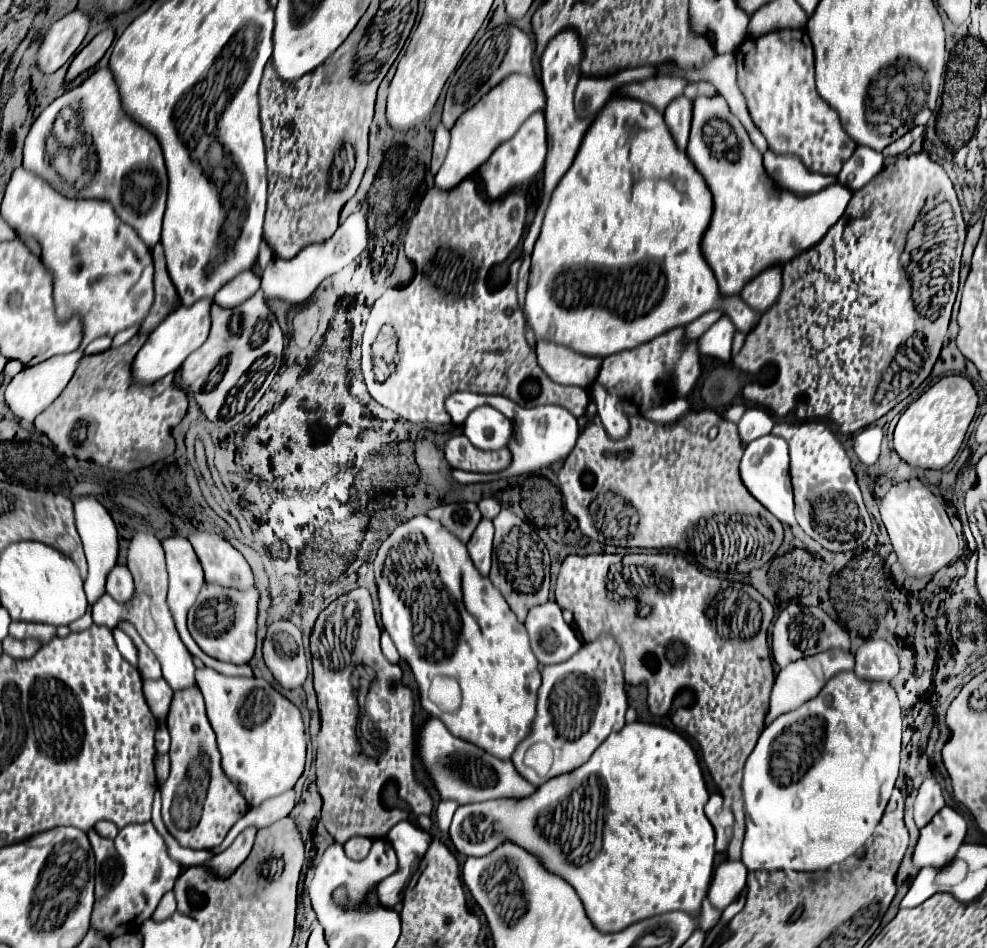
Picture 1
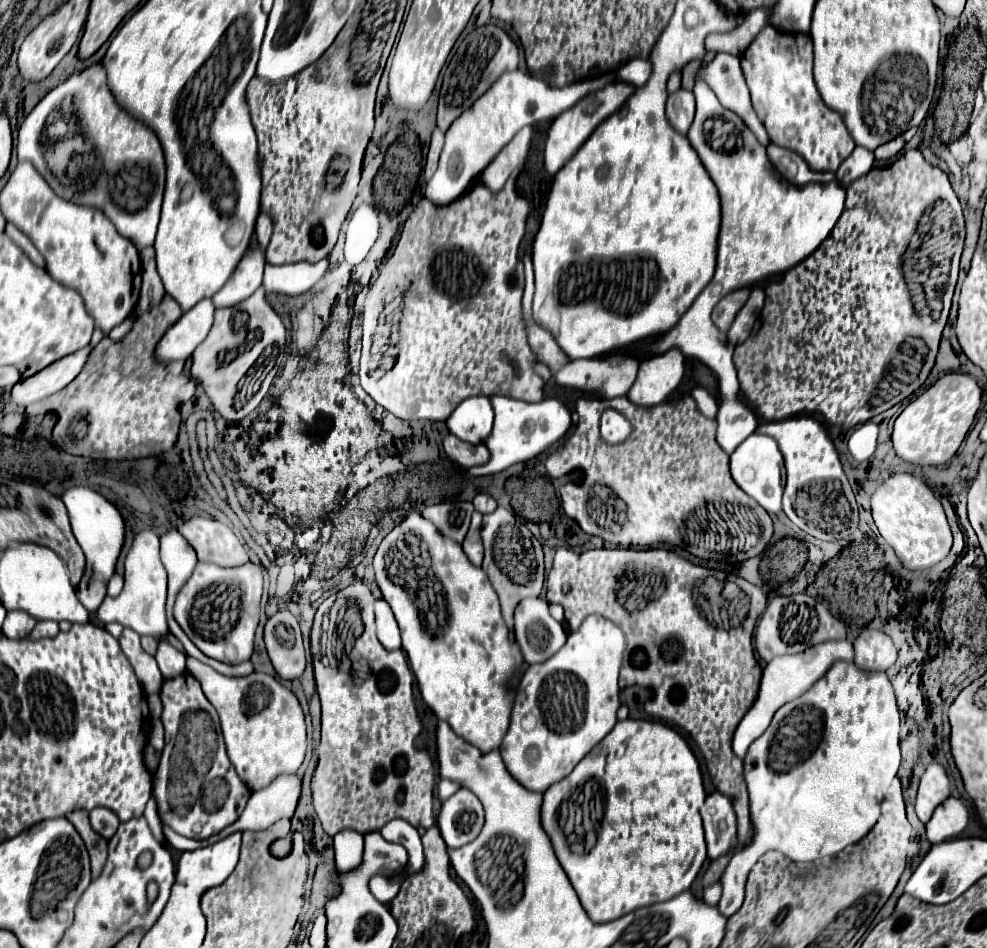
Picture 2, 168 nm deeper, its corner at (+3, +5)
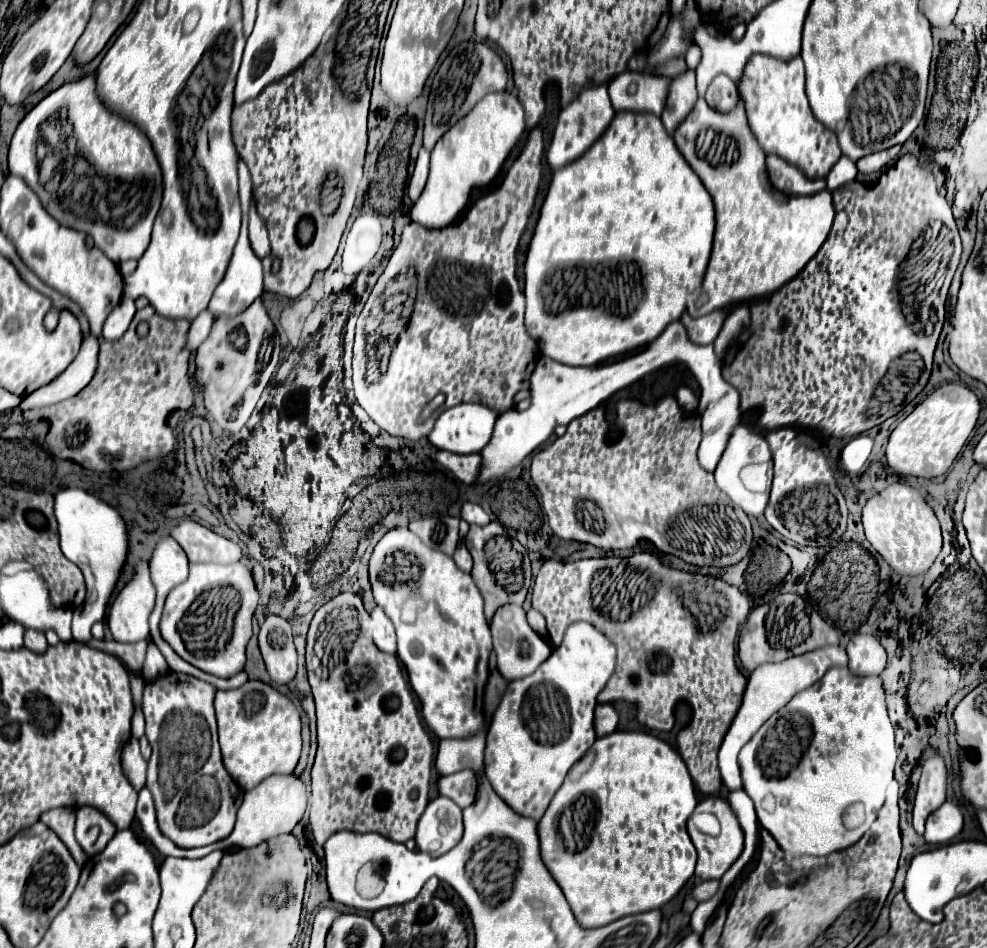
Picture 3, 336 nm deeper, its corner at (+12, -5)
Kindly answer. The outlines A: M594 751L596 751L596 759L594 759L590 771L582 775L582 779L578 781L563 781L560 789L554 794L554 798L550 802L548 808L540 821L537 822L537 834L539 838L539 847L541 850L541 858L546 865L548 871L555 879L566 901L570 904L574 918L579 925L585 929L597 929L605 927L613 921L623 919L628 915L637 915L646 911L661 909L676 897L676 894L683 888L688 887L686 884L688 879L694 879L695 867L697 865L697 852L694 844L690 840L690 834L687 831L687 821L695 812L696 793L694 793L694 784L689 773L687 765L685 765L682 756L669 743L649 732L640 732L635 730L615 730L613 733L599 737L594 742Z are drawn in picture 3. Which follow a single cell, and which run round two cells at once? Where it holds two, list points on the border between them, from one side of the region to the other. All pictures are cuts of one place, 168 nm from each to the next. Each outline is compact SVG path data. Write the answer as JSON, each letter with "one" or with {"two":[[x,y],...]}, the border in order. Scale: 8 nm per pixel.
{"A":"one"}

